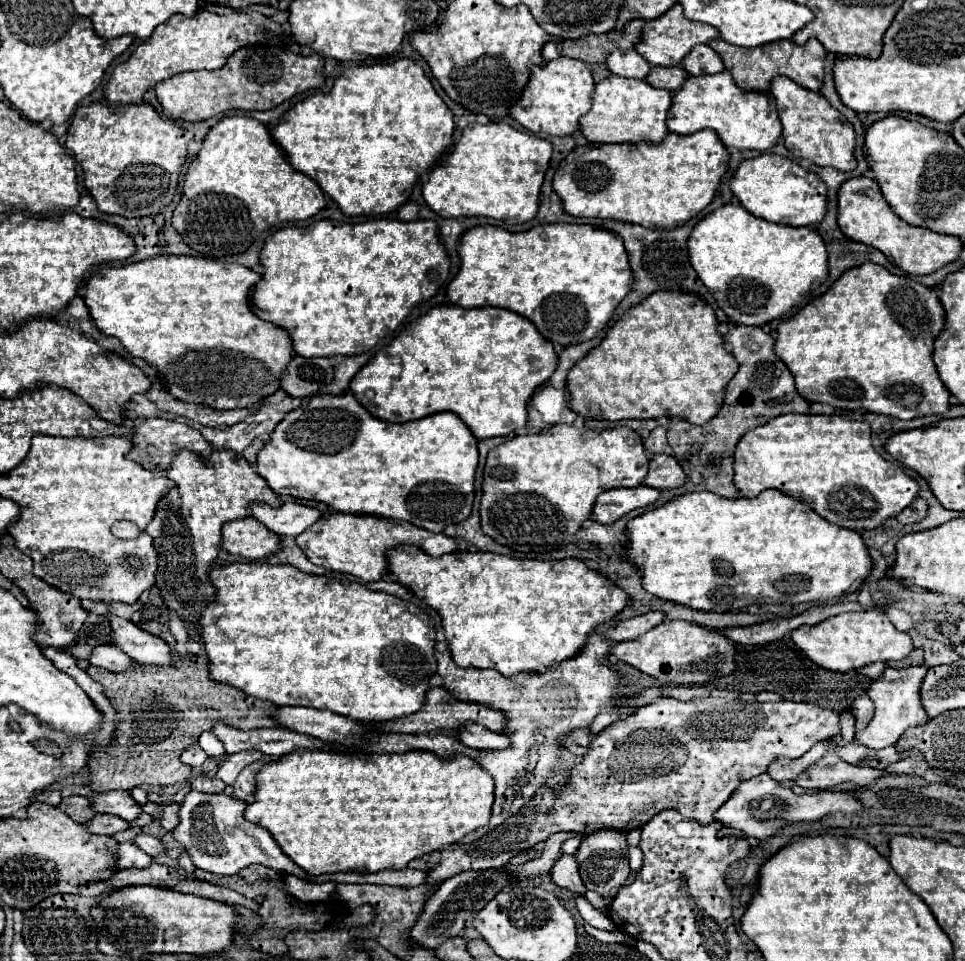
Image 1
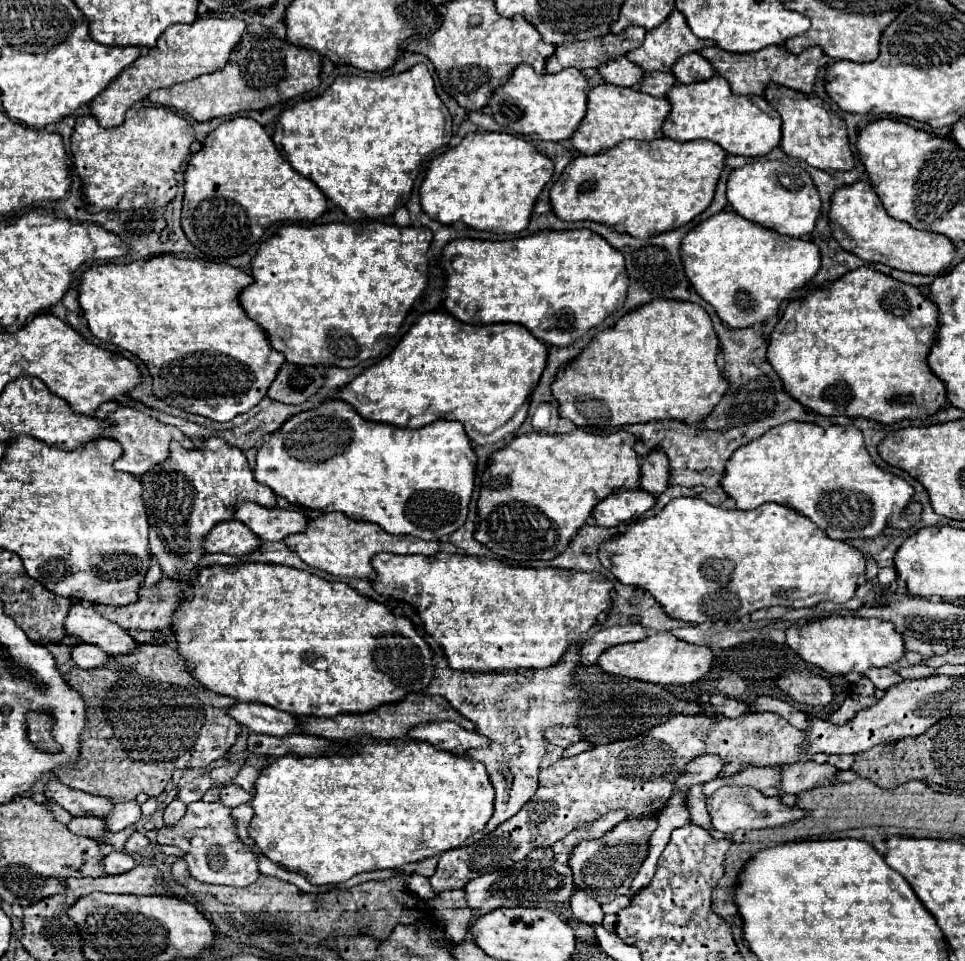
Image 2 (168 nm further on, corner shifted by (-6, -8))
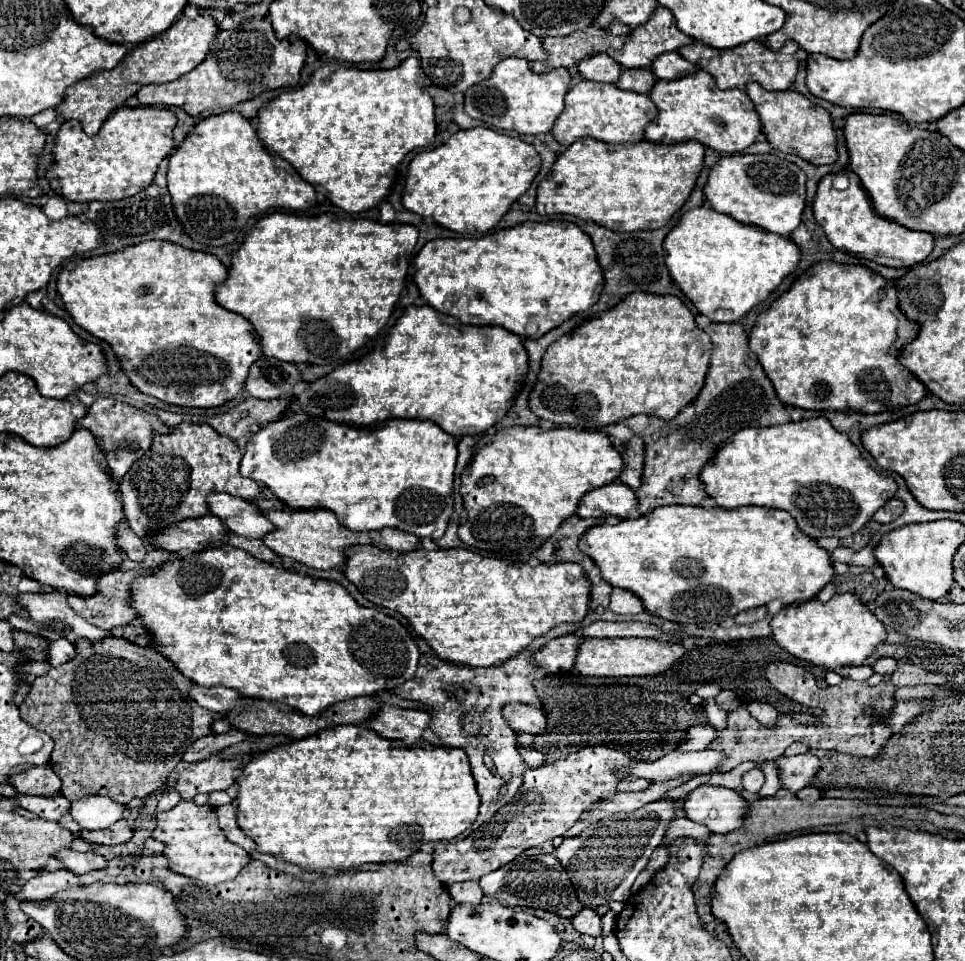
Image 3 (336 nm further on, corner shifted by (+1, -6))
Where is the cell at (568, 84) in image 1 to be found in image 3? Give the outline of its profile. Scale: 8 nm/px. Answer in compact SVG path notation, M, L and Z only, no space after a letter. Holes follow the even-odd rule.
M504 58L502 62L498 62L492 68L490 78L482 80L480 84L472 86L470 90L464 92L464 112L474 118L480 120L496 130L514 130L518 134L546 134L552 130L556 118L560 116L560 112L564 110L564 98L570 90L570 74L566 68L554 68L550 72L544 74L534 74L528 68L528 62L522 58Z

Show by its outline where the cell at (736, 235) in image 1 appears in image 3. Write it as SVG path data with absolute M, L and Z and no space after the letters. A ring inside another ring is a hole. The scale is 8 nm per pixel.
M700 206L684 212L680 222L666 236L664 250L664 260L672 280L698 308L698 312L708 316L712 322L736 322L744 318L754 306L758 306L772 294L772 290L796 268L796 260L800 260L800 250L792 246L790 238L768 234L766 230L754 226L744 226L726 214L712 210L710 206Z

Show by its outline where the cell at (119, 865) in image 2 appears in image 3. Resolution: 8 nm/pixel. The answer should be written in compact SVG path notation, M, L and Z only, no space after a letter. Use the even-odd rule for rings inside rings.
M58 850L54 856L62 862L62 866L74 874L86 874L92 870L102 870L106 866L106 860L94 852L74 852L74 850Z

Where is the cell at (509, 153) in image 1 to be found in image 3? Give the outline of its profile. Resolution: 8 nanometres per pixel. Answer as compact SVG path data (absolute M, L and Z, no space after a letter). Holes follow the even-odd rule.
M482 126L458 130L448 142L416 154L410 162L402 206L418 216L430 216L458 234L486 234L502 220L512 202L526 192L540 164L534 146L518 138Z

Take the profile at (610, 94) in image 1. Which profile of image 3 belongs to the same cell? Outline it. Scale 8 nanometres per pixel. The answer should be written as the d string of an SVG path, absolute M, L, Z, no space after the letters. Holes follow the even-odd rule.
M582 80L566 94L564 114L552 126L552 136L562 146L570 146L578 138L592 136L608 144L634 144L644 138L644 126L656 116L656 106L646 94L620 90L616 84L600 84Z

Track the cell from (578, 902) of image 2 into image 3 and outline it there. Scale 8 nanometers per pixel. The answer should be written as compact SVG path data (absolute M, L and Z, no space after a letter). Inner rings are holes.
M584 908L580 914L576 914L576 918L572 920L572 926L580 932L580 934L588 934L592 938L598 938L602 934L602 922L600 916L592 910L592 908Z

